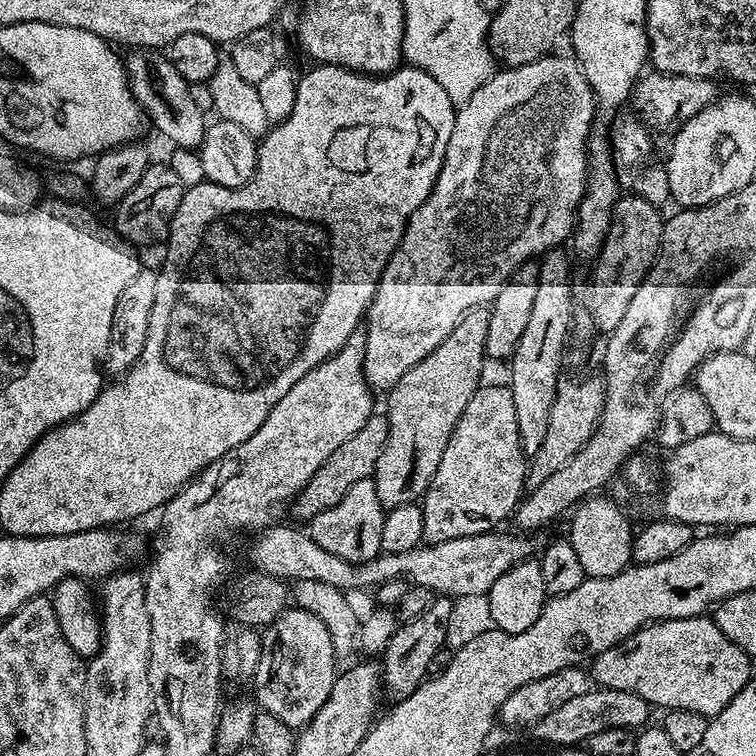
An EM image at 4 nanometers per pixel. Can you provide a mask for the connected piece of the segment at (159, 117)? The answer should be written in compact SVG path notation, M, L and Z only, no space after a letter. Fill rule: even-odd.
M132 50L124 60L124 69L128 72L128 84L145 117L172 143L173 149L199 149L203 142L206 127L206 114L198 110L194 98L190 95L192 85L174 70L167 55L156 50Z

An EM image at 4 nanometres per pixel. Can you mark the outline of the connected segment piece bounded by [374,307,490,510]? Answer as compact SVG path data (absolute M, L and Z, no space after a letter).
M487 307L471 308L438 348L426 354L418 366L406 370L387 393L386 446L378 454L374 477L378 502L385 510L417 503L430 486L434 470L442 462L442 450L446 450L466 402L481 387L480 375L486 365L486 326L490 326L488 313Z

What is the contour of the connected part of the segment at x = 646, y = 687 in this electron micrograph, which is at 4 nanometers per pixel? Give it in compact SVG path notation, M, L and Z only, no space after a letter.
M705 614L645 624L621 644L593 656L590 675L599 687L638 694L638 698L646 698L650 706L657 704L660 710L694 710L716 718L746 686L754 674L752 664L750 657L718 630L715 619Z

